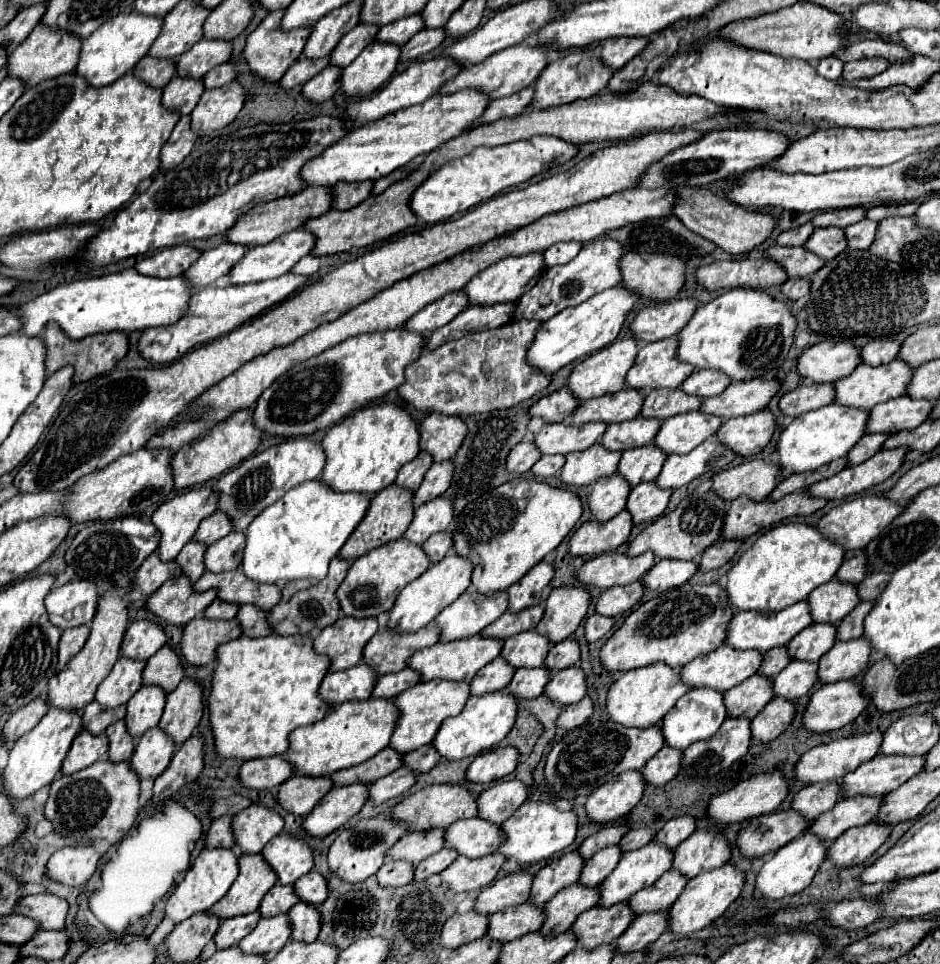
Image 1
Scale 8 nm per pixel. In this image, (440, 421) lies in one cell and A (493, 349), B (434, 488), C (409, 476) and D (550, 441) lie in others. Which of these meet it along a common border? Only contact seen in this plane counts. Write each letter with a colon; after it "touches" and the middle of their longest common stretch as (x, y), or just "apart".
A: touches (444, 414)
B: touches (442, 460)
C: touches (428, 453)
D: apart

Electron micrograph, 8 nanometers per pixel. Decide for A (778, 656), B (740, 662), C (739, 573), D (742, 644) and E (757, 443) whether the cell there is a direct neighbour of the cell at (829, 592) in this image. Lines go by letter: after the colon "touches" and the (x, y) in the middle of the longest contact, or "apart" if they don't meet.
A: apart
B: apart
C: touches (818, 586)
D: touches (809, 610)
E: apart

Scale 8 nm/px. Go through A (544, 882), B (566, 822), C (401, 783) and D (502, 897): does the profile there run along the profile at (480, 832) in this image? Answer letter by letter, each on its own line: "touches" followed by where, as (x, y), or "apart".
A: apart
B: touches (501, 836)
C: apart
D: apart

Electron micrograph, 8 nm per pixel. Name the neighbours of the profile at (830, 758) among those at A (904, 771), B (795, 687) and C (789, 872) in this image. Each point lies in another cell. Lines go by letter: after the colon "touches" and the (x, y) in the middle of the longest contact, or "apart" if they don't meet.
A: touches (857, 767)
B: apart
C: apart

